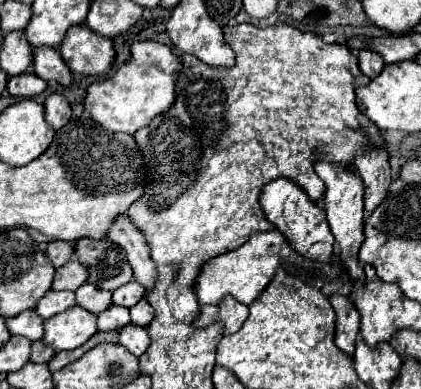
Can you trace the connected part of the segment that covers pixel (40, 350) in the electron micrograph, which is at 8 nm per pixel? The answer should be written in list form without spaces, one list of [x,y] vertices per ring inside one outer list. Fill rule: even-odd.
[[[35,341],[31,345],[31,357],[29,357],[29,361],[33,361],[33,363],[47,363],[47,361],[35,361],[35,359],[51,359],[53,355],[55,355],[53,349],[49,349],[47,345],[43,345],[41,341]]]

